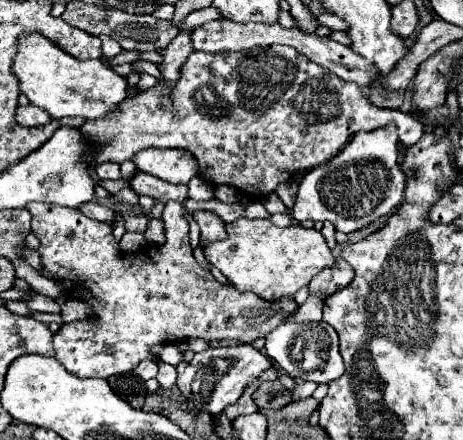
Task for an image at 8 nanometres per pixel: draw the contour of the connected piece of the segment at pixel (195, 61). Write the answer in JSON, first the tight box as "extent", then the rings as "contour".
{"extent":[81,46,423,198],"contour":[[[257,46],[257,48],[249,48],[245,52],[219,52],[219,54],[207,54],[207,52],[193,52],[187,62],[183,64],[181,68],[181,78],[175,82],[175,84],[155,84],[153,88],[147,88],[147,90],[135,90],[131,96],[127,96],[123,102],[121,102],[121,112],[117,114],[111,114],[111,116],[105,116],[101,120],[95,120],[95,122],[85,122],[81,126],[81,134],[83,138],[91,144],[93,148],[93,156],[89,160],[91,166],[97,166],[97,164],[103,164],[103,162],[117,162],[117,164],[123,164],[125,160],[133,160],[133,156],[137,152],[141,152],[143,148],[183,148],[183,150],[189,150],[197,162],[199,162],[199,176],[209,182],[211,186],[221,186],[221,184],[229,184],[229,186],[235,186],[237,190],[245,192],[245,194],[251,194],[255,198],[263,198],[271,192],[275,192],[275,188],[281,184],[281,182],[287,182],[293,174],[299,174],[299,172],[307,172],[307,170],[313,170],[317,166],[323,166],[327,164],[333,156],[337,156],[345,144],[351,142],[351,138],[365,130],[365,132],[371,132],[371,130],[377,130],[377,128],[383,128],[387,124],[395,124],[397,130],[399,130],[399,142],[405,144],[405,146],[411,146],[415,144],[421,134],[423,134],[423,124],[407,114],[407,112],[401,112],[401,110],[393,110],[393,108],[377,108],[373,106],[365,94],[363,94],[363,88],[359,84],[353,84],[353,82],[347,82],[347,80],[341,80],[339,76],[335,76],[333,72],[325,72],[325,68],[321,68],[319,64],[311,62],[307,56],[303,56],[301,52],[297,52],[295,48],[289,48],[289,46]]]}

